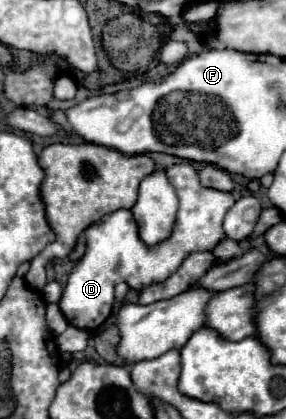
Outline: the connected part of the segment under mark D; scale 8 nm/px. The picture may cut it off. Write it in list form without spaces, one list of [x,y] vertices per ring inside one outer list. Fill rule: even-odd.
[[[174,164],[166,170],[166,176],[170,182],[182,182],[178,218],[168,240],[154,248],[146,248],[138,236],[138,228],[130,210],[116,210],[84,232],[88,240],[86,254],[80,264],[70,270],[66,290],[60,300],[60,310],[72,326],[82,330],[100,328],[112,314],[114,286],[118,282],[126,282],[130,288],[140,290],[146,284],[166,280],[190,252],[212,250],[224,238],[222,220],[236,202],[236,196],[232,192],[220,192],[202,186],[198,172],[190,164]]]

